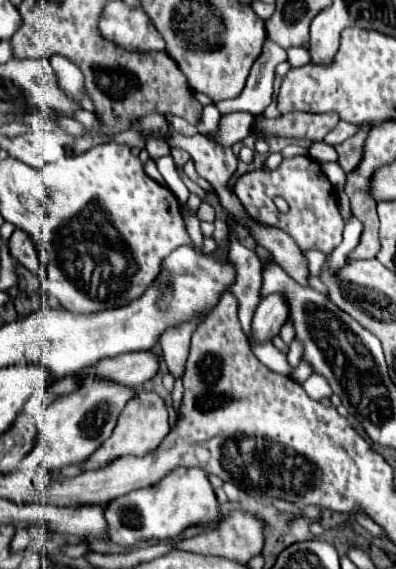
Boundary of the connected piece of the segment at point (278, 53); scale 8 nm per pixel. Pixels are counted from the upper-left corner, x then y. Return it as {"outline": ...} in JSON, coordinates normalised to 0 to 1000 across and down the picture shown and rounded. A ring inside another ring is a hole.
{"outline":[[[672,62],[662,76],[662,93],[636,114],[631,135],[621,142],[621,153],[596,174],[551,178],[545,188],[556,199],[586,199],[586,195],[626,195],[636,202],[667,199],[667,192],[687,178],[687,146],[692,146],[692,121],[702,111],[722,107],[722,90],[697,79],[682,62]]]}

